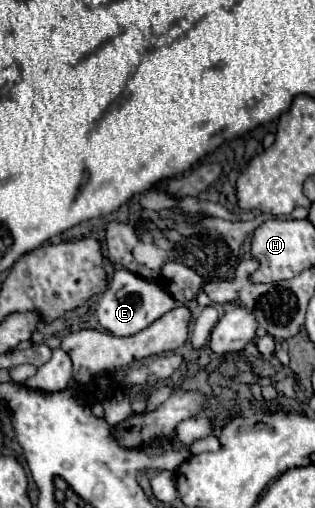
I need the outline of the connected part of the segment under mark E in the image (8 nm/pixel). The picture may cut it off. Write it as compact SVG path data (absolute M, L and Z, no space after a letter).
M122 268L122 270L116 270L108 290L98 300L96 316L98 316L98 322L114 336L132 336L148 328L152 322L156 322L160 316L164 316L172 308L176 308L176 300L172 300L172 296L168 296L164 288L160 288L152 280L144 280L142 276Z

